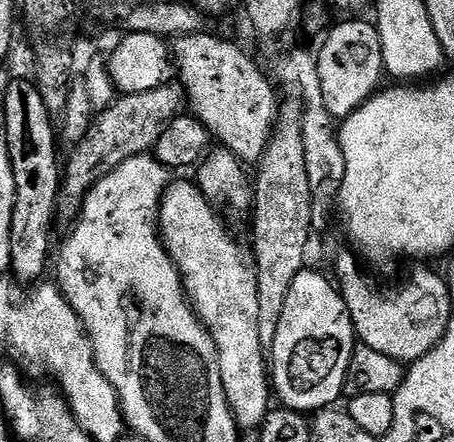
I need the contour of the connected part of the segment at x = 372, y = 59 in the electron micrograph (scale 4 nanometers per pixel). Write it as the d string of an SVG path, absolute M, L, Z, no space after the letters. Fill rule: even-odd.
M343 22L340 26L332 25L326 35L328 38L323 51L318 51L317 54L325 108L329 108L331 117L336 120L347 118L357 108L361 108L364 102L371 99L371 95L380 89L379 81L385 78L381 37L378 36L377 26L368 22Z

